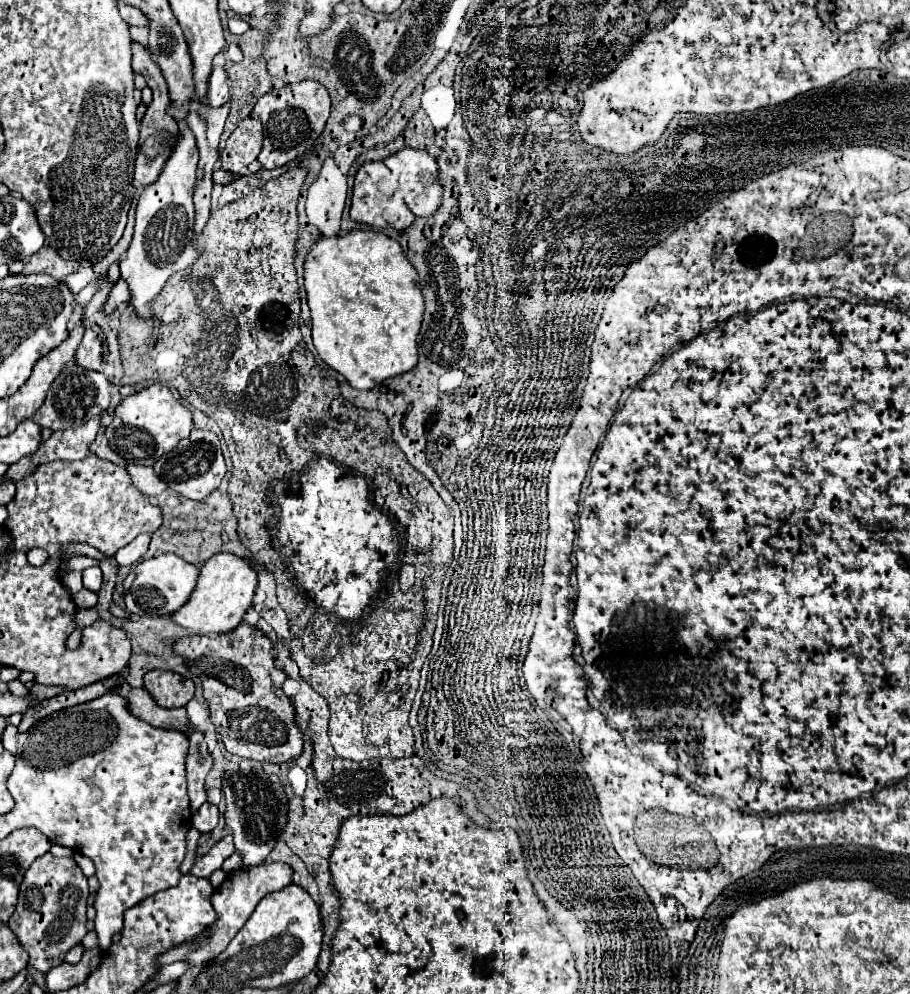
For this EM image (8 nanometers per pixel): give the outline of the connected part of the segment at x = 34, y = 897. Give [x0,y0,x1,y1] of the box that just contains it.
[8,853,88,973]

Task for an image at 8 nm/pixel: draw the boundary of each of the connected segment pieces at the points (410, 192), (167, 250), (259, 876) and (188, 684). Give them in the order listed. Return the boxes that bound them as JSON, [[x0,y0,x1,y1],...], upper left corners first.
[[384,149,442,217],[120,101,200,317],[186,861,294,967],[144,671,194,707]]

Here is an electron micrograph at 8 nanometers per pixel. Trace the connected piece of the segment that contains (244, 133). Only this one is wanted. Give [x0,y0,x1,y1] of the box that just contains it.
[222,115,264,175]

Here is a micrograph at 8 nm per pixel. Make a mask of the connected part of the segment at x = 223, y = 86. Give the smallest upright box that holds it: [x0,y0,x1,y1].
[208,67,230,107]

